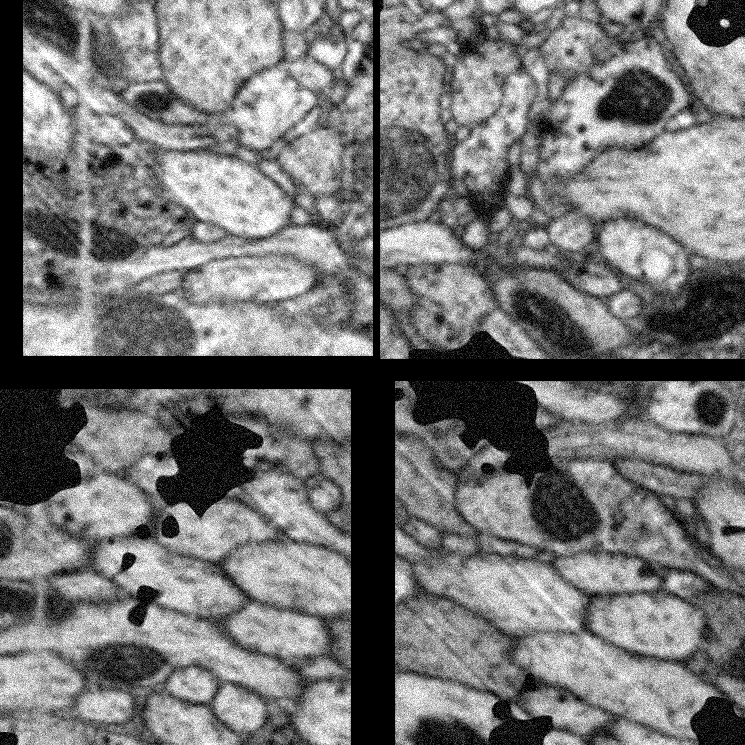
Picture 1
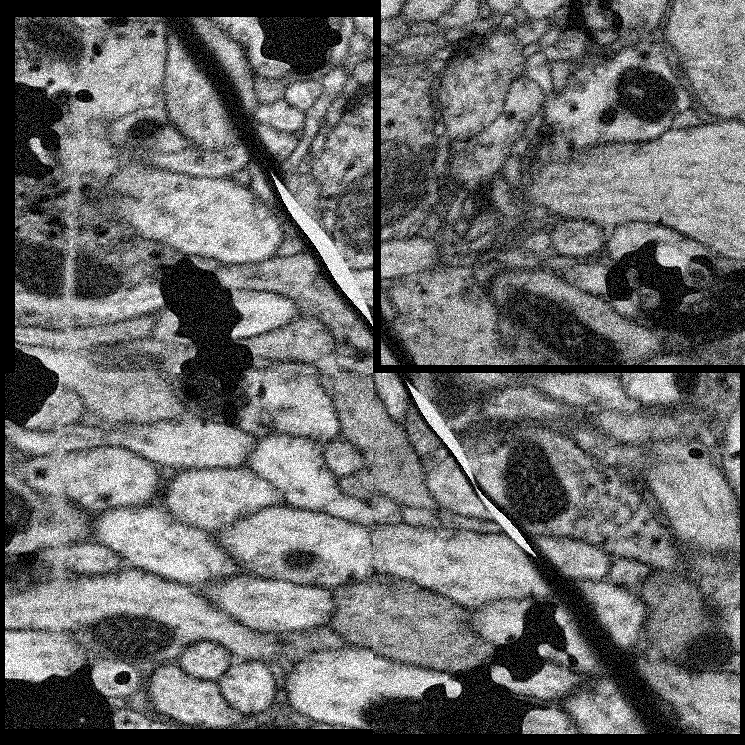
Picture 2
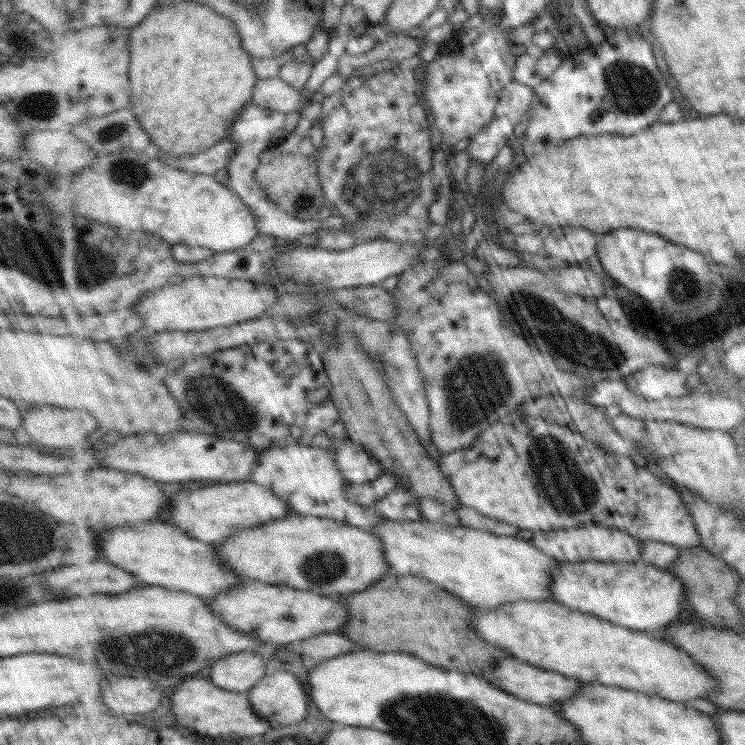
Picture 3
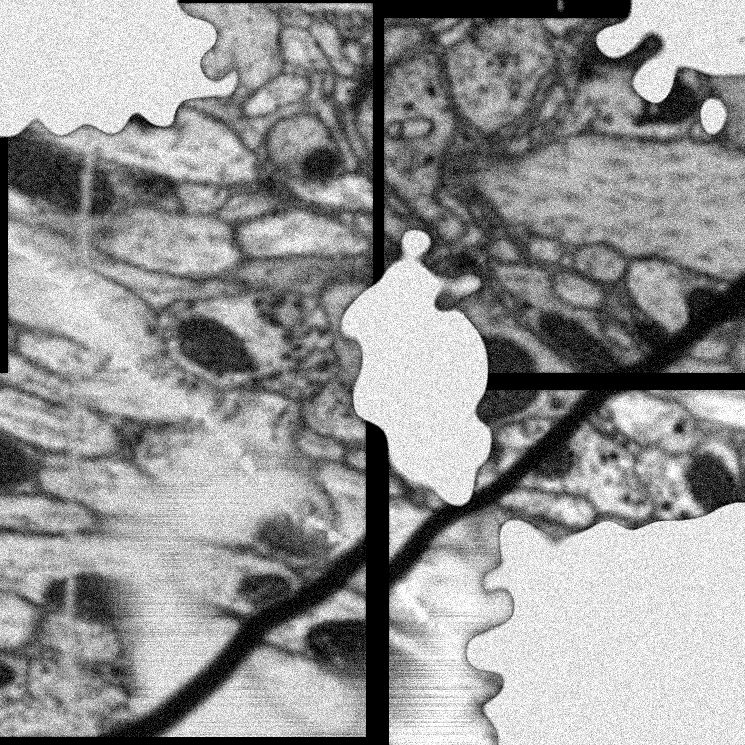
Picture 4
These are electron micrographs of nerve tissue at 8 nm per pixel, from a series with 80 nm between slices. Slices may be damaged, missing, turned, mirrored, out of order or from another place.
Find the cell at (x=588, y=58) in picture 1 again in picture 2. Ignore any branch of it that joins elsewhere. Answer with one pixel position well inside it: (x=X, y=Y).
(x=573, y=42)

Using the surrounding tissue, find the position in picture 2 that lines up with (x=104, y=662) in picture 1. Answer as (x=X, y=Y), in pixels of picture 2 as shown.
(x=121, y=636)

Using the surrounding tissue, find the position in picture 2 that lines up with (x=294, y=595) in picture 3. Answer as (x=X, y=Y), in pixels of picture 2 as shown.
(x=266, y=585)

